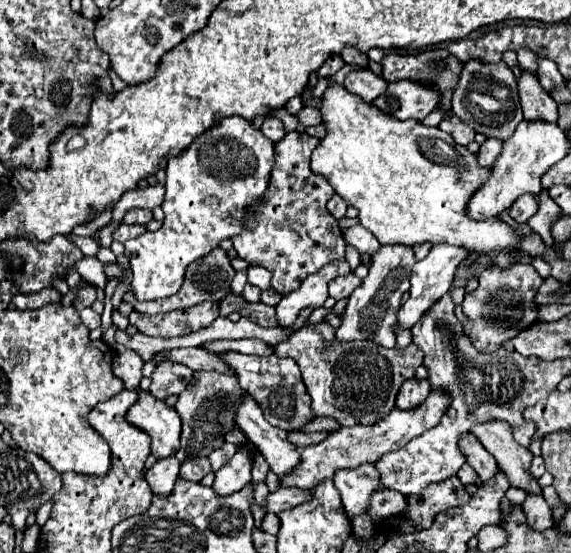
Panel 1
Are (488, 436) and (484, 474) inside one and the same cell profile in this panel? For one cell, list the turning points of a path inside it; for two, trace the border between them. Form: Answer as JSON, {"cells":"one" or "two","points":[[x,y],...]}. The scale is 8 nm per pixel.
{"cells":"two","points":[[469,433],[474,435],[482,443],[482,447],[485,447],[488,453],[494,456],[494,459],[498,462],[499,470]]}

